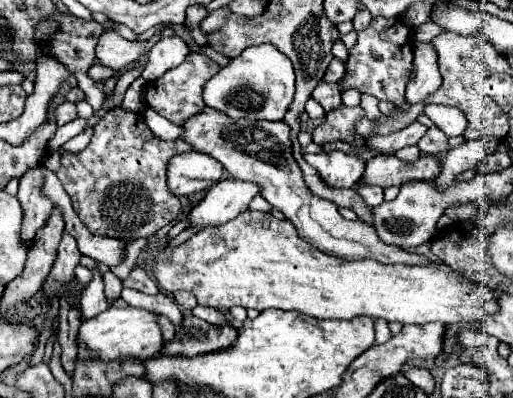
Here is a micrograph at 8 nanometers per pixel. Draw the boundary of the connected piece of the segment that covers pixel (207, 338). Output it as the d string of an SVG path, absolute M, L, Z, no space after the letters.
M193 315L183 317L183 335L175 335L171 343L163 345L163 351L169 355L197 357L205 353L215 353L227 349L237 341L237 331L229 325L213 327Z

